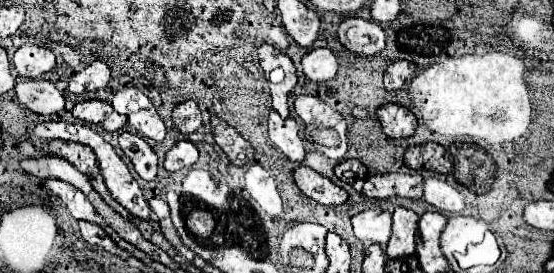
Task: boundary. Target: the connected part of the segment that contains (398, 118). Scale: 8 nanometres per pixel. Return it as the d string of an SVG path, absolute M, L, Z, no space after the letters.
M385 104L377 110L383 134L389 138L409 138L417 128L417 118L399 104Z

